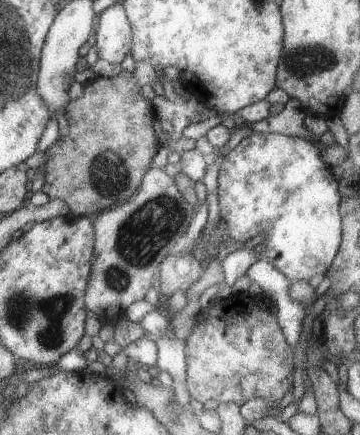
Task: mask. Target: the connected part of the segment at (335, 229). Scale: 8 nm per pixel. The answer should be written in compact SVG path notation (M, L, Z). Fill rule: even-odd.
M258 132L250 134L245 138L242 138L236 146L226 154L221 165L219 166L219 172L217 176L217 201L219 203L219 217L225 221L228 235L232 240L240 241L240 243L247 242L249 239L258 237L258 242L265 245L262 253L262 259L268 260L288 281L293 282L296 280L304 280L305 282L312 282L312 285L321 278L324 277L328 271L328 266L332 263L336 252L338 251L341 242L341 213L339 211L339 205L341 204L341 198L337 187L338 182L333 178L333 175L329 172L329 168L324 165L324 162L320 159L320 149L315 146L314 142L302 139L299 137L286 136L276 132L262 133Z

